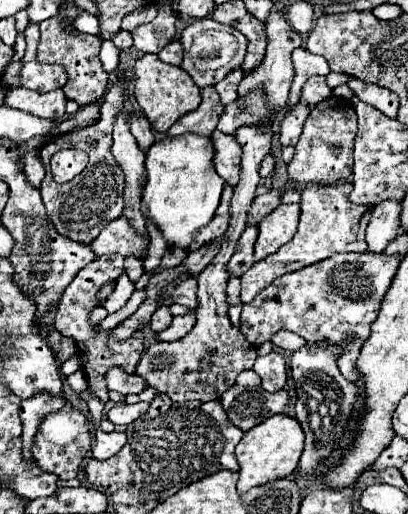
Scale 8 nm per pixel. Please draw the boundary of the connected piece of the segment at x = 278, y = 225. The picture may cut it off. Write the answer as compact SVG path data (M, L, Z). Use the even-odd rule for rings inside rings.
M279 205L259 223L259 237L255 243L255 261L265 259L271 251L277 251L285 245L297 231L299 207L297 205Z

